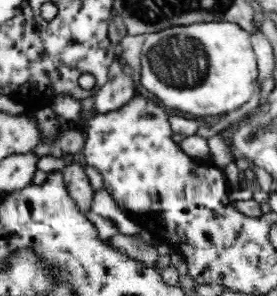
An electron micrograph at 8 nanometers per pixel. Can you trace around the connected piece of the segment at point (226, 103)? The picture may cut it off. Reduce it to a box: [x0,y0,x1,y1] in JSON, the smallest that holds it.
[141,21,260,120]

